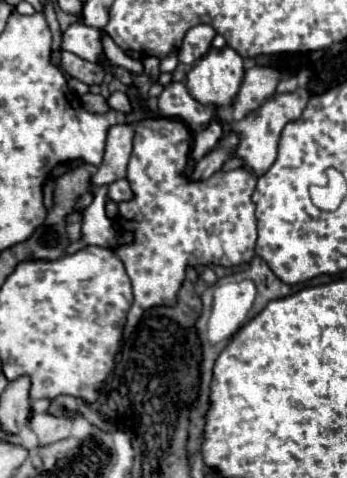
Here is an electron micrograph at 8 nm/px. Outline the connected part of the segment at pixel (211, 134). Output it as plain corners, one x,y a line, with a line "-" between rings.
210,123
208,129
200,131
198,135
194,135
194,143
192,143
192,151
190,151
190,159
192,161
200,161
220,139
222,129
218,123

